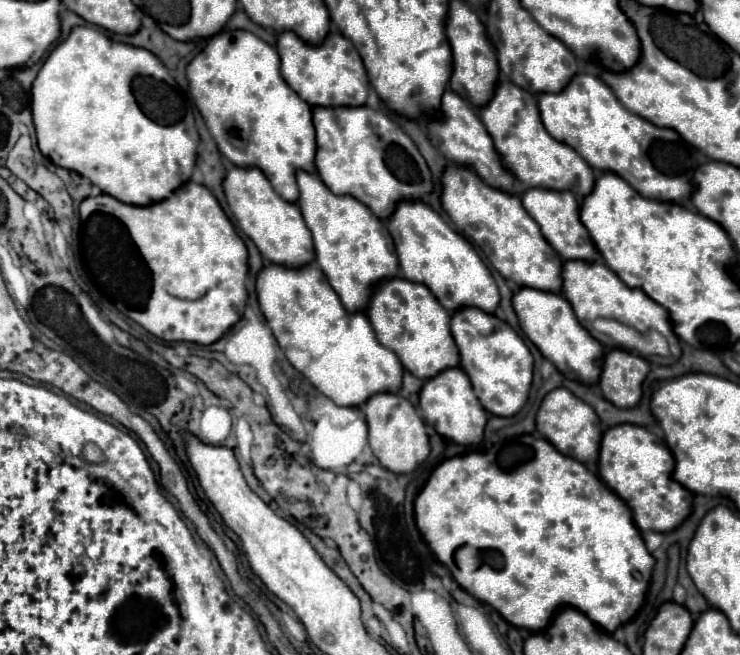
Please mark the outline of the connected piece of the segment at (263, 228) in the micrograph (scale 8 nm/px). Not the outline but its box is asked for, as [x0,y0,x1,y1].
[224,167,314,265]

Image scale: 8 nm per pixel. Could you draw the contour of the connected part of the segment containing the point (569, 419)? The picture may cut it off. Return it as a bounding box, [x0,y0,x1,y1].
[536,387,602,463]

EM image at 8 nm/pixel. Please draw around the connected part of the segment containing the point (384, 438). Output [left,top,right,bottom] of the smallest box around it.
[362,393,430,473]

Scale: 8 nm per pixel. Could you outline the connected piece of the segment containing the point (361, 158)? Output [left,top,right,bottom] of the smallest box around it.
[312,105,432,219]

